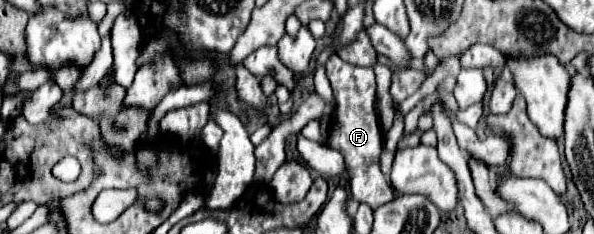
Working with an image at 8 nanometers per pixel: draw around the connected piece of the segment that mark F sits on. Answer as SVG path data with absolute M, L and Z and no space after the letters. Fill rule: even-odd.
M332 55L326 61L326 75L334 91L336 111L334 121L328 133L328 147L340 151L346 159L346 169L350 173L350 189L352 199L358 203L368 203L372 209L394 199L392 187L380 171L380 151L382 151L382 135L376 117L376 81L374 71L366 71L364 67L350 65L340 57Z

